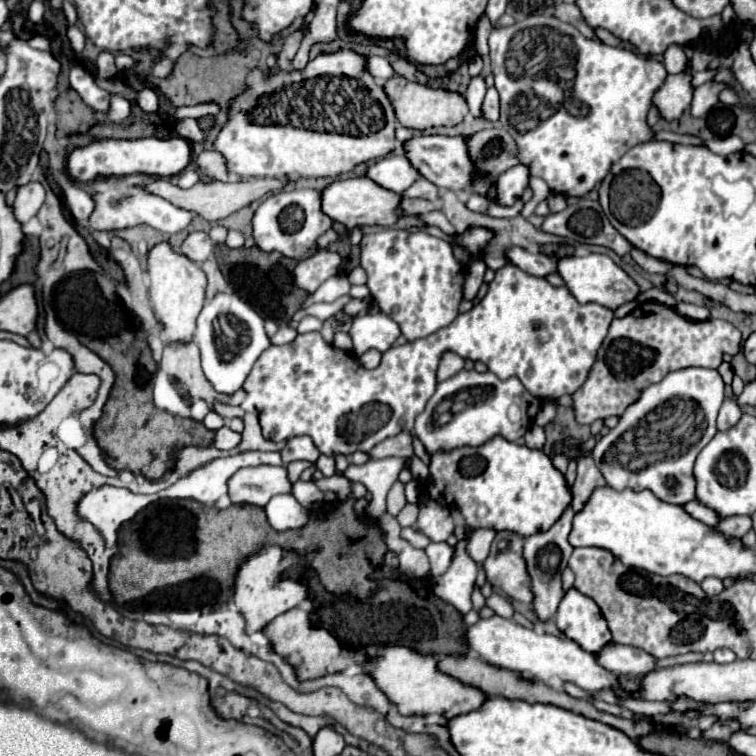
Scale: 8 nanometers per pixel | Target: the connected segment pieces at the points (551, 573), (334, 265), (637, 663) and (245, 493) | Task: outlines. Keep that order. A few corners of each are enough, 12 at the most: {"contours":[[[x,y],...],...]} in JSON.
{"contours":[[[571,505],[547,531],[525,539],[533,613],[553,619],[573,553]],[[317,249],[295,265],[295,287],[313,295],[341,271],[337,251]],[[607,643],[595,659],[615,675],[643,677],[655,659],[629,645]],[[239,469],[227,485],[231,503],[265,507],[291,491],[287,469]]]}

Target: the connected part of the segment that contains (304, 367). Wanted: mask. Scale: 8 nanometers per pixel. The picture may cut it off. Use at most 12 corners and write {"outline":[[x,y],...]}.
{"outline":[[511,263],[377,369],[321,333],[261,353],[263,437],[369,453],[435,393],[441,353],[573,395],[613,311]]}

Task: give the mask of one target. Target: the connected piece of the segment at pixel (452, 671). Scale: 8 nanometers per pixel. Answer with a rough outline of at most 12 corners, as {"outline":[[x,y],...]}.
{"outline":[[473,653],[437,661],[439,671],[489,697],[549,703],[623,731],[633,741],[651,733],[597,711],[589,701],[541,681],[487,665]]}

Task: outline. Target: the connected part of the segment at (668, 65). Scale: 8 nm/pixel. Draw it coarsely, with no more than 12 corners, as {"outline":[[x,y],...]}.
{"outline":[[670,45],[663,54],[668,74],[678,74],[688,66],[683,47]]}

